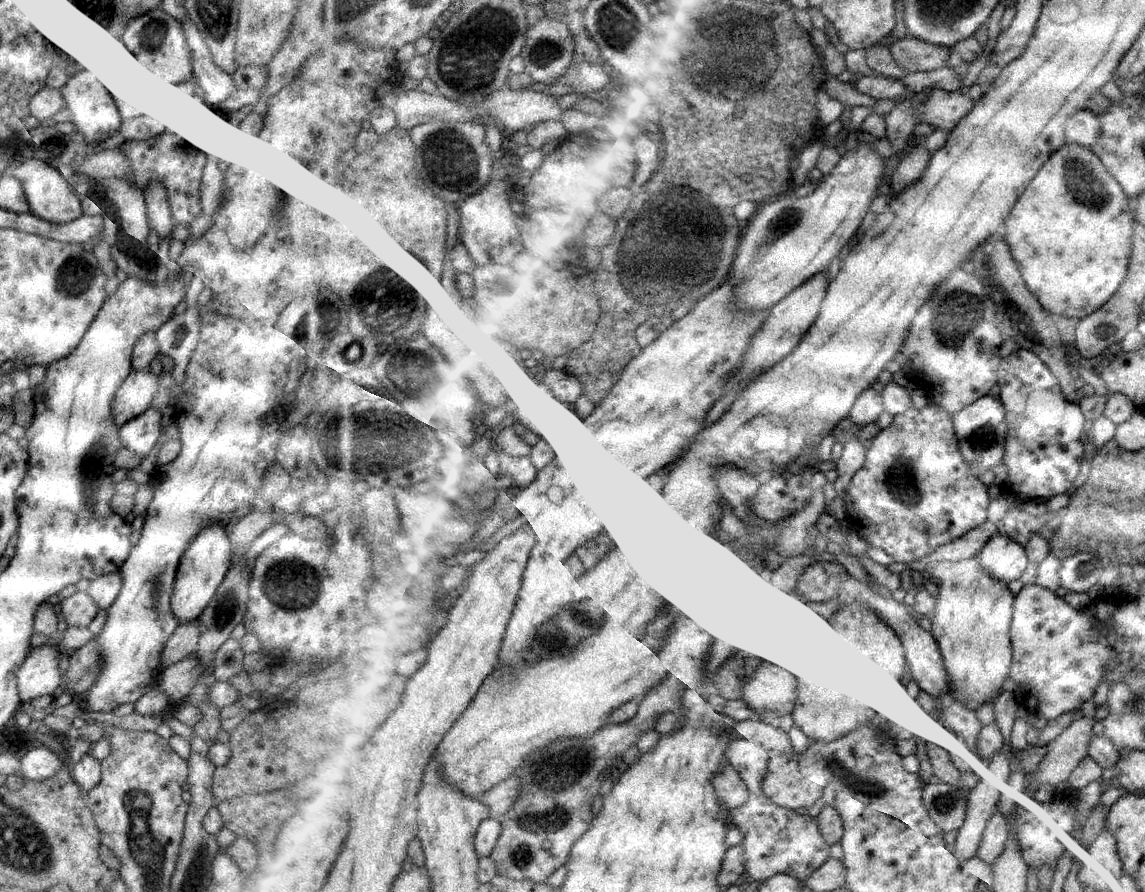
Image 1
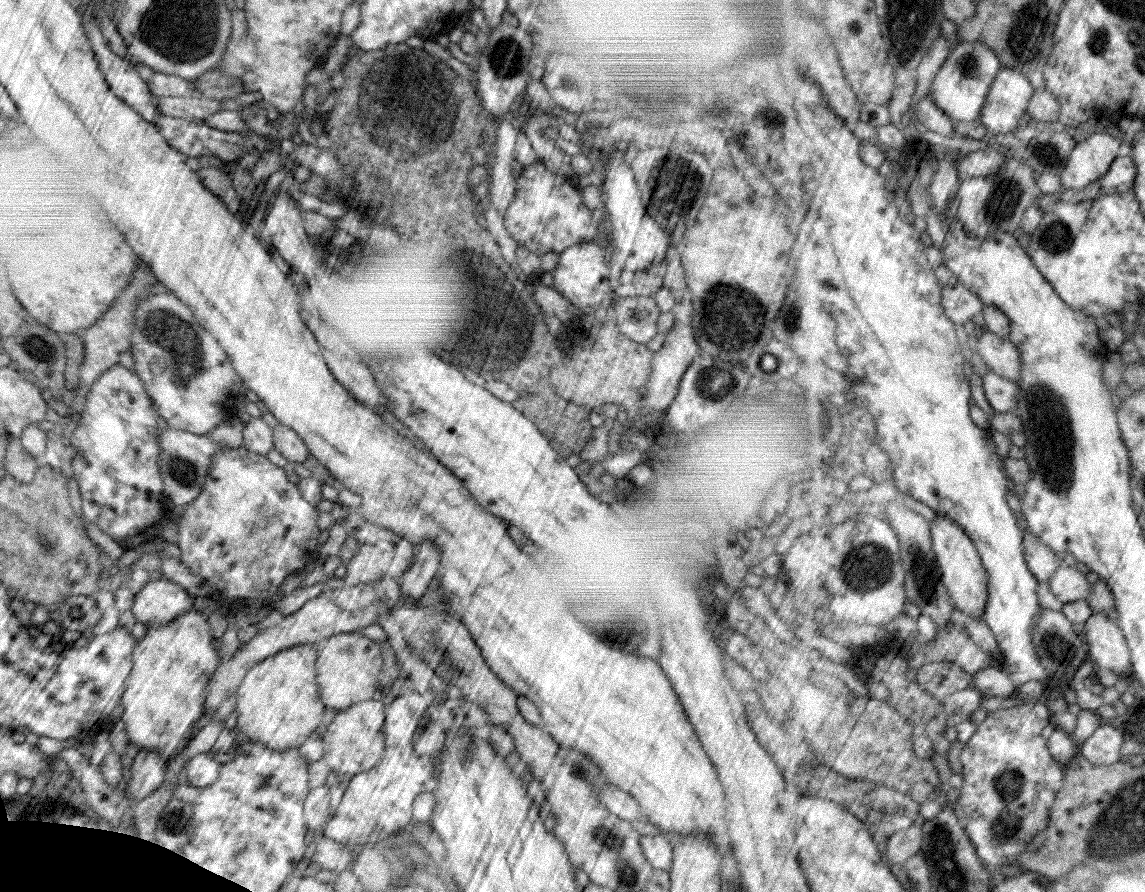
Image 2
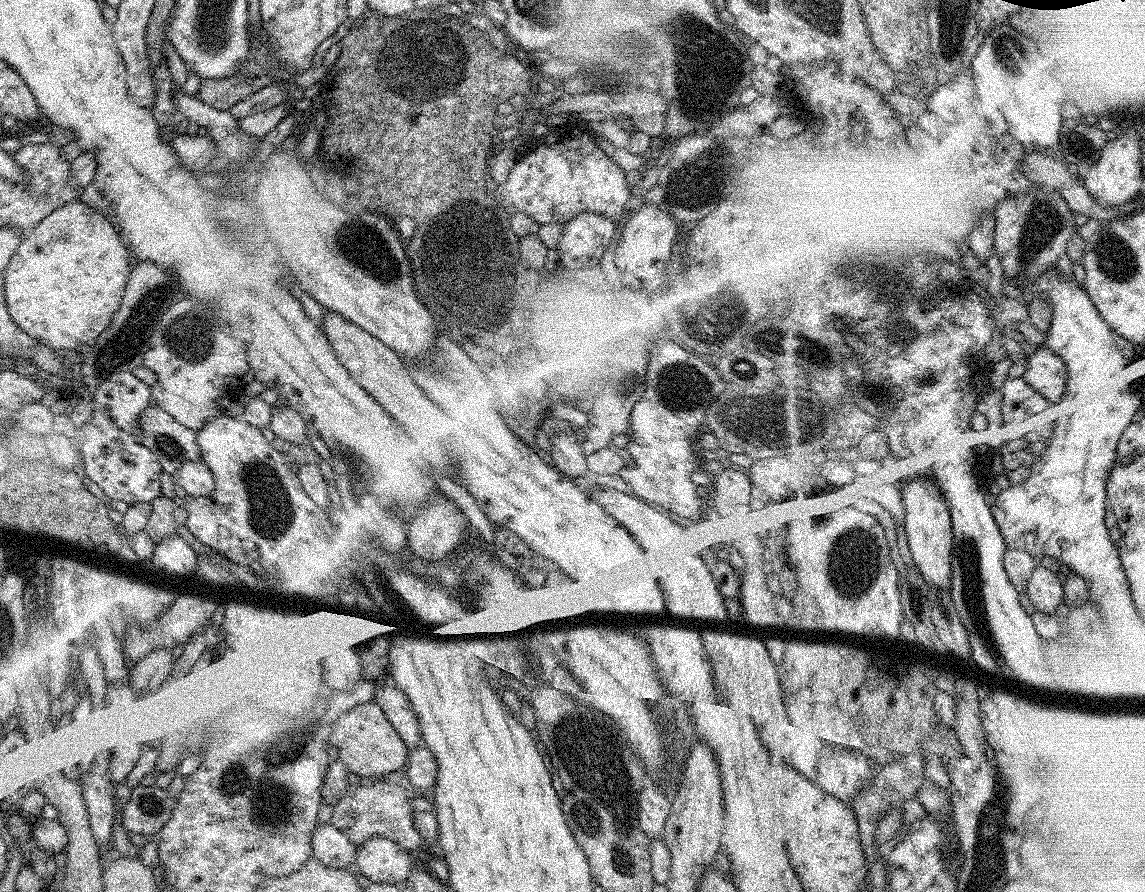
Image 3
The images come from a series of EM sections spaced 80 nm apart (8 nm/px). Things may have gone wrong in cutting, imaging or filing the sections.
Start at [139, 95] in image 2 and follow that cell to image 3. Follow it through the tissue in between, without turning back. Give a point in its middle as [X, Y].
[134, 9]

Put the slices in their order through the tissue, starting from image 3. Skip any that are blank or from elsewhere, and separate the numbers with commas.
3, 1, 2

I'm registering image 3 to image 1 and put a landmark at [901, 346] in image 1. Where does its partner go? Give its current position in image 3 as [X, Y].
[242, 370]

